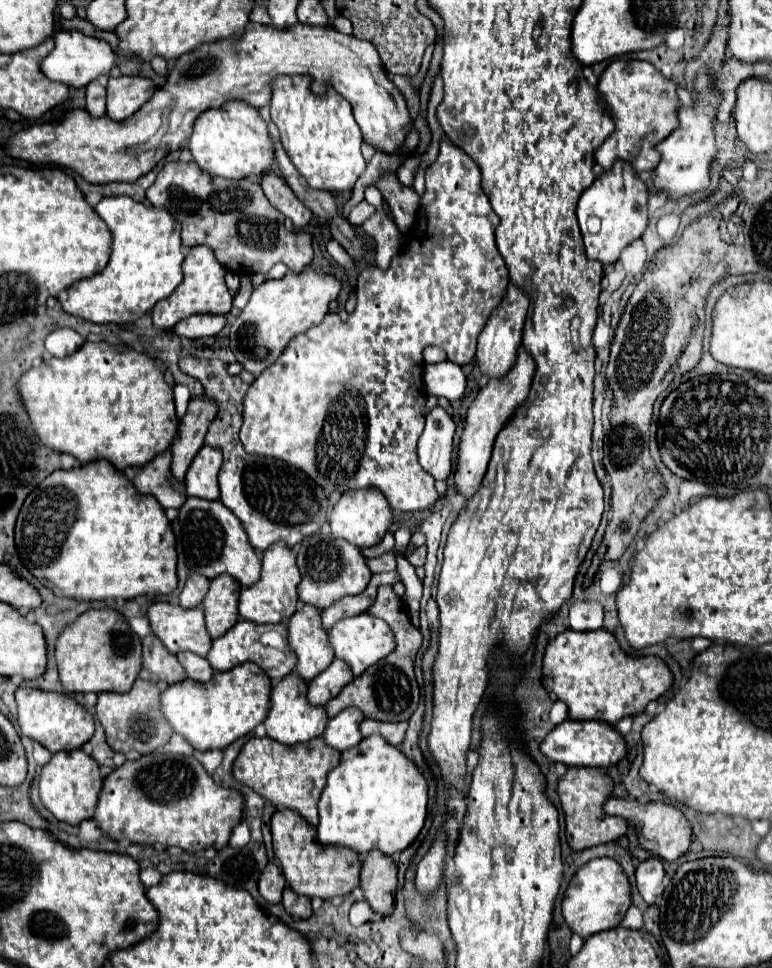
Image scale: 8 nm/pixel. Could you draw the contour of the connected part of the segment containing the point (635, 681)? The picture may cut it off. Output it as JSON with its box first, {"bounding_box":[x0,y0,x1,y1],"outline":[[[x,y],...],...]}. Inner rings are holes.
{"bounding_box":[543,630,673,726],"outline":[[[565,630],[547,644],[543,658],[543,688],[567,704],[571,720],[599,720],[613,726],[625,716],[643,712],[651,700],[667,692],[671,682],[673,674],[661,658],[627,656],[605,630]]]}

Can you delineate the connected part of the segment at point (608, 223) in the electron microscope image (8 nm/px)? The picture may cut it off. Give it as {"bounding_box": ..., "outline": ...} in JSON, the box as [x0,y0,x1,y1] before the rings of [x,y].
{"bounding_box":[577,162,647,266],"outline":[[[615,162],[609,172],[603,172],[579,198],[577,220],[583,234],[589,260],[599,260],[603,266],[615,264],[625,246],[641,238],[647,226],[647,186],[627,162]]]}

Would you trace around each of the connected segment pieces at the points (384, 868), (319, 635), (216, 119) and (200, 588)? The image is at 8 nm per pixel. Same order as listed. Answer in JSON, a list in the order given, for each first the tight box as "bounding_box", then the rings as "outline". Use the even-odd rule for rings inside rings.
[{"bounding_box":[361,852,397,916],"outline":[[[369,852],[361,864],[361,890],[373,912],[389,916],[393,912],[393,892],[397,888],[397,866],[381,854]]]},{"bounding_box":[285,604,333,682],"outline":[[[303,604],[285,622],[289,630],[289,646],[297,654],[297,674],[311,682],[333,662],[333,650],[327,642],[327,632],[321,628],[319,610]]]},{"bounding_box":[189,100,273,178],"outline":[[[239,100],[225,102],[223,108],[203,112],[189,138],[189,150],[195,164],[211,176],[221,178],[245,178],[249,174],[263,174],[273,164],[273,144],[269,140],[267,124],[259,112]]]},{"bounding_box":[179,574,209,608],"outline":[[[191,574],[185,582],[183,592],[179,594],[179,606],[181,608],[197,608],[203,600],[203,596],[209,590],[209,580],[199,574]]]}]

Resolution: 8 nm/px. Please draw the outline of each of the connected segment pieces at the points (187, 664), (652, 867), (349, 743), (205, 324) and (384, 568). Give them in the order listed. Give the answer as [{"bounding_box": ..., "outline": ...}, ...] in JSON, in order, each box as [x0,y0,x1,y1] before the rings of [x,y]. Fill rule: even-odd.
[{"bounding_box":[177,652,213,682],"outline":[[[181,652],[181,654],[177,654],[177,660],[185,668],[187,678],[191,678],[195,682],[207,682],[213,676],[209,662],[201,656],[195,656],[193,652]]]},{"bounding_box":[635,858,665,904],"outline":[[[649,858],[637,868],[635,872],[637,890],[647,904],[653,904],[655,898],[663,892],[663,876],[665,876],[663,864],[657,858]]]},{"bounding_box":[323,708,365,752],"outline":[[[347,708],[343,712],[339,712],[335,718],[331,718],[327,722],[327,728],[323,732],[323,740],[325,744],[329,744],[331,748],[343,752],[353,748],[355,744],[361,742],[361,732],[359,732],[359,724],[365,716],[357,710],[357,708]]]},{"bounding_box":[173,314,225,340],"outline":[[[197,314],[197,316],[189,316],[185,320],[181,320],[181,324],[177,324],[177,328],[173,328],[173,332],[177,336],[195,340],[195,338],[205,338],[205,336],[217,336],[223,326],[225,326],[225,316],[209,316],[209,314]]]},{"bounding_box":[367,554,395,572],"outline":[[[383,554],[379,558],[369,558],[367,566],[371,572],[393,572],[395,570],[395,554]]]}]

